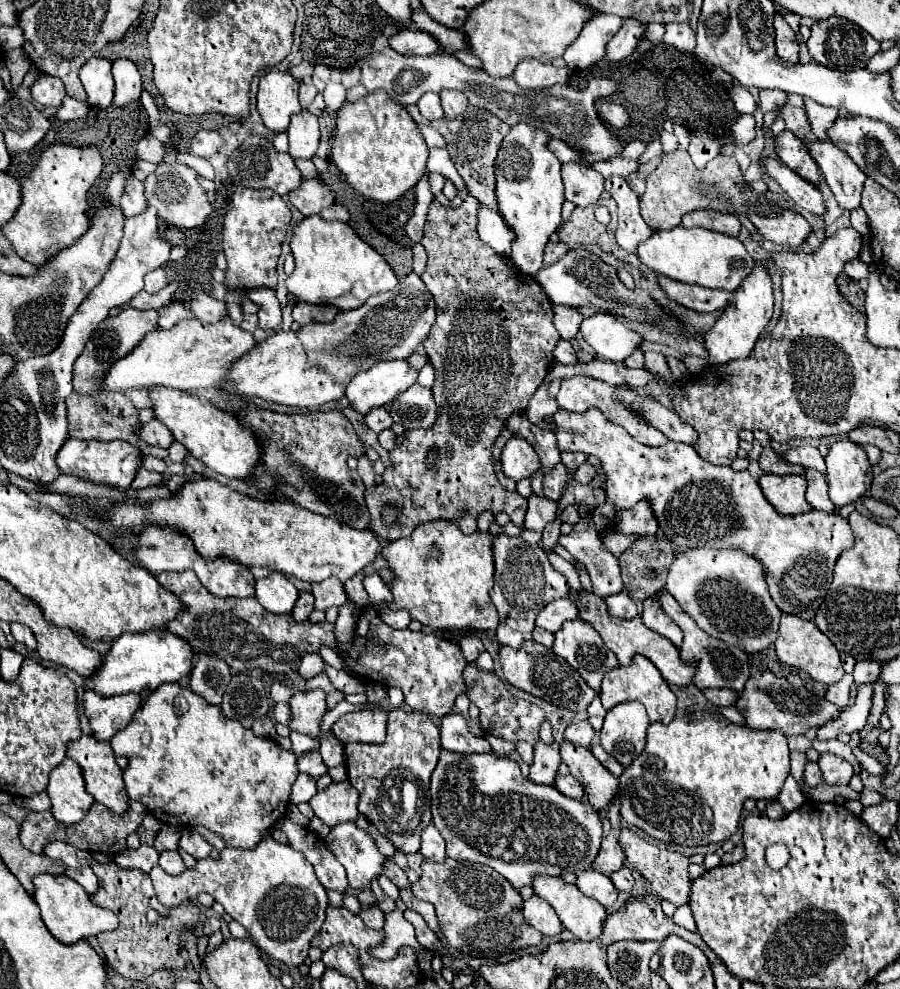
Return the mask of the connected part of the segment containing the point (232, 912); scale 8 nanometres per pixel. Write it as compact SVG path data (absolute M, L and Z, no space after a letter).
M271 834L255 850L225 848L219 860L199 860L195 870L185 870L181 876L169 876L161 866L155 866L149 876L159 902L167 908L195 900L199 892L211 894L233 920L249 930L261 950L287 966L303 964L311 938L321 930L329 906L327 892L319 884L311 864L289 844L275 842Z

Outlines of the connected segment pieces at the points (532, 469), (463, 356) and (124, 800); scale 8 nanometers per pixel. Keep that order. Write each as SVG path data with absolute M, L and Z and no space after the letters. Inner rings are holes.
M515 436L507 440L501 460L503 460L505 476L509 476L515 482L523 478L531 478L541 466L533 446L525 438L515 438Z
M465 196L465 198L463 198L463 204L461 204L459 208L445 208L445 206L441 206L437 200L433 200L431 206L429 206L429 214L427 214L427 222L425 222L425 234L423 234L423 240L421 240L421 244L423 244L425 250L427 250L429 260L427 260L425 272L421 274L421 280L425 282L427 290L429 290L429 292L433 294L433 298L435 298L435 304L437 304L437 320L435 320L435 324L431 326L431 332L429 332L429 336L425 338L423 346L425 346L425 350L427 350L427 356L429 356L433 368L435 368L433 392L435 392L435 404L439 404L439 420L437 420L431 428L427 428L427 430L407 430L405 434L397 436L397 444L395 444L395 448L391 450L391 454L389 454L391 466L389 466L389 468L385 470L385 474L383 474L383 484L381 484L381 486L371 486L369 492L365 492L367 506L369 506L367 510L369 510L369 516L371 516L371 520L369 520L369 530L371 530L373 534L385 538L387 542L395 542L395 540L399 540L399 538L407 538L407 536L413 532L413 528L415 528L417 524L421 524L421 522L429 522L429 520L437 520L437 518L455 520L455 518L459 516L459 510L469 510L473 516L477 516L481 510L491 510L491 512L495 512L495 514L503 510L503 512L507 512L507 514L511 516L513 524L523 526L523 518L525 518L525 510L527 510L527 500L525 500L523 496L519 496L517 492L505 490L505 488L501 486L501 482L497 480L497 474L495 474L495 470L493 470L493 460L491 460L491 456L493 456L493 444L495 444L495 440L499 438L499 434L507 428L509 416L513 416L513 414L523 414L525 408L527 408L527 404L529 404L529 398L535 394L535 390L539 388L539 384L545 380L545 376L547 376L547 372L549 372L549 368L551 368L551 364L553 364L553 348L555 348L555 344L559 342L559 332L557 332L555 326L553 326L551 300L547 300L547 296L545 296L543 288L539 288L537 280L531 278L531 276L523 276L523 272L519 272L513 264L509 264L505 256L499 256L499 252L491 252L491 248L487 248L487 244L483 244L483 240L479 240L479 232L477 232L477 228L475 228L475 224L479 222L477 214L479 214L479 202L477 202L477 198L473 198L473 196ZM429 448L437 448L437 450L439 450L437 472L429 472L429 470L425 468L425 456L427 456ZM387 502L397 504L397 506L403 510L401 522L399 522L397 526L393 526L393 528L385 528L383 522L381 522L381 516L379 516L381 506L387 504Z
M81 736L77 742L69 742L67 756L81 766L87 792L97 802L105 804L107 808L111 808L113 812L119 812L119 814L127 812L129 798L127 798L127 792L125 792L125 784L123 784L123 770L117 766L115 754L113 754L113 748L111 748L109 742L97 742L93 736Z

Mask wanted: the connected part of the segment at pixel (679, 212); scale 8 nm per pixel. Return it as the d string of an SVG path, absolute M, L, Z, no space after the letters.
M685 150L665 154L657 170L653 170L647 176L647 190L639 198L639 206L643 220L651 230L669 230L681 224L681 218L687 212L711 208L715 212L731 212L735 216L745 214L763 238L787 248L797 248L811 232L807 220L795 210L791 210L789 202L781 194L769 192L769 198L755 194L751 186L745 182L737 160L723 154L711 160L703 170L693 166Z

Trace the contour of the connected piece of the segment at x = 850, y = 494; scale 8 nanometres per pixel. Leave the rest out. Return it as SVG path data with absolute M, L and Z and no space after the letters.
M847 438L837 440L829 448L825 464L829 496L837 508L859 500L871 486L873 466L867 454L859 444Z

